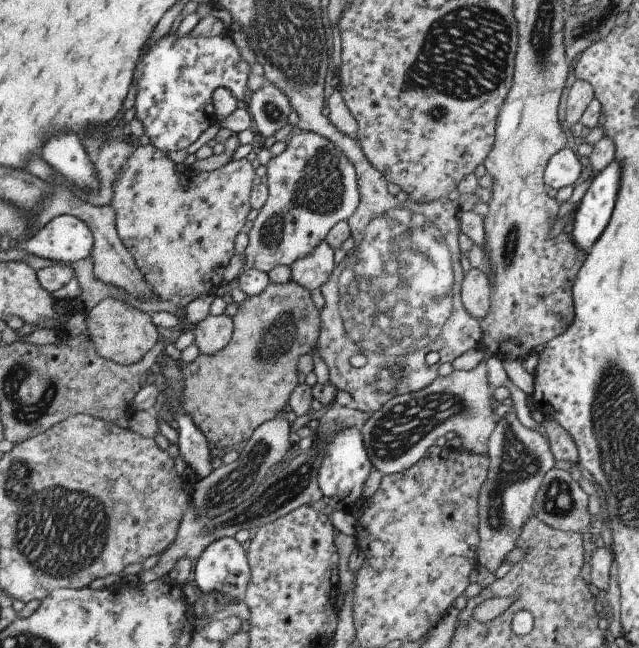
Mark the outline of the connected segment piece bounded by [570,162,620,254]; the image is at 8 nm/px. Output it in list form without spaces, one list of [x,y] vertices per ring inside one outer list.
[[[611,162],[600,174],[594,176],[590,187],[570,216],[573,223],[570,234],[572,242],[586,254],[600,238],[610,220],[618,186],[620,166],[618,162]]]

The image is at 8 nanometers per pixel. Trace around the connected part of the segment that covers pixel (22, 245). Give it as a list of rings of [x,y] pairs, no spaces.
[[[58,215],[41,229],[24,240],[13,243],[11,248],[26,250],[40,258],[62,264],[72,264],[88,258],[94,237],[91,228],[72,215]]]

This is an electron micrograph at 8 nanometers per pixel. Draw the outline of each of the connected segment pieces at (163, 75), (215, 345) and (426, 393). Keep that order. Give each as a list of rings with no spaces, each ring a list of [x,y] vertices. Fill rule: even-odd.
[[[231,31],[212,38],[190,38],[187,34],[183,38],[176,38],[174,34],[168,33],[162,37],[154,46],[142,50],[144,56],[139,55],[139,60],[135,66],[134,85],[138,85],[138,93],[135,98],[136,115],[142,122],[146,136],[150,142],[162,152],[172,152],[172,150],[186,150],[194,144],[208,127],[217,121],[213,112],[212,94],[216,88],[229,88],[237,98],[240,105],[243,105],[245,94],[250,90],[246,87],[246,82],[250,72],[258,72],[258,68],[252,68],[237,50],[231,39]]]
[[[225,313],[216,316],[208,315],[193,328],[200,356],[214,356],[230,342],[233,333],[233,320]]]
[[[488,349],[484,353],[482,362],[475,369],[468,372],[453,371],[448,376],[440,375],[422,390],[405,395],[396,395],[383,401],[382,407],[371,413],[367,423],[360,429],[370,462],[385,475],[402,472],[416,464],[426,454],[426,451],[435,444],[436,440],[440,436],[444,436],[446,432],[456,432],[462,438],[462,449],[474,451],[476,454],[486,453],[490,435],[497,425],[492,406],[492,389],[488,386],[487,377],[486,363],[491,356],[493,354]]]

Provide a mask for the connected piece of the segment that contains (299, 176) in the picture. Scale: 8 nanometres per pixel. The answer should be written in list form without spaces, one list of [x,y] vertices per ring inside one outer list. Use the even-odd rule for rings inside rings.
[[[299,130],[285,142],[286,149],[267,163],[267,199],[258,215],[247,227],[249,242],[244,250],[244,266],[229,282],[230,290],[239,286],[239,277],[245,270],[256,269],[269,273],[277,266],[291,267],[297,260],[310,256],[325,241],[327,234],[340,221],[347,221],[359,203],[359,186],[355,166],[331,141],[322,135]]]

